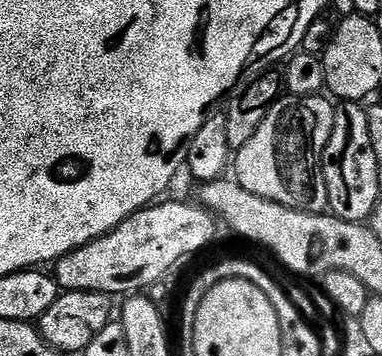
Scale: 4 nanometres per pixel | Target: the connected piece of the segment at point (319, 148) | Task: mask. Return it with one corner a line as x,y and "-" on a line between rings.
294,96
280,97
276,102
267,109
265,120
261,120
261,128
257,128
257,132
253,136
253,140
249,140
249,144
245,144
233,158
233,174
239,185
245,187
249,192
253,192
253,196
261,196
270,202
276,202
282,206
288,206
294,210
305,210
310,208
312,211
319,212
324,209
325,202
321,197
321,163
323,160
323,150
327,147
329,136
333,132
333,116
335,115
335,107
329,101
326,102
323,96
312,96
309,98
297,98

